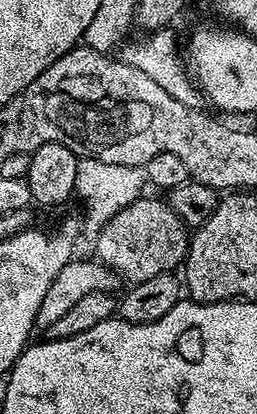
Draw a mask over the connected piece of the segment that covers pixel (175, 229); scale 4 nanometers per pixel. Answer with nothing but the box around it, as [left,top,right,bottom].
[95,195,190,281]

